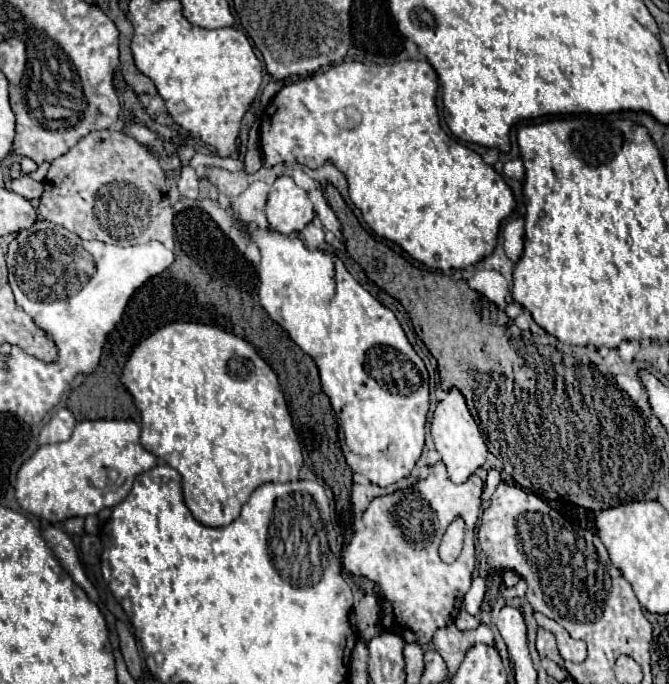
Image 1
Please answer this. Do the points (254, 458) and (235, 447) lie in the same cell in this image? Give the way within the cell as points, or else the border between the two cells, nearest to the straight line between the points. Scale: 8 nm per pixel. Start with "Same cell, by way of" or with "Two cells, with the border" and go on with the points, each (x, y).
Same cell, by way of (253, 455)

